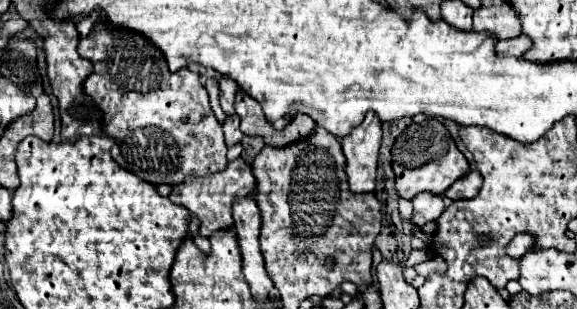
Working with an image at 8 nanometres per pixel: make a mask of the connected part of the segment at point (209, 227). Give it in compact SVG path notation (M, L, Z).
M234 159L228 163L228 167L222 173L214 173L210 177L186 177L186 181L182 181L182 185L174 185L168 199L184 205L190 213L194 213L200 219L200 229L194 237L194 245L202 251L210 251L210 243L206 241L216 229L226 229L232 227L232 197L234 195L248 195L252 193L252 189L256 187L254 175L252 175L252 167L246 165L244 159Z

